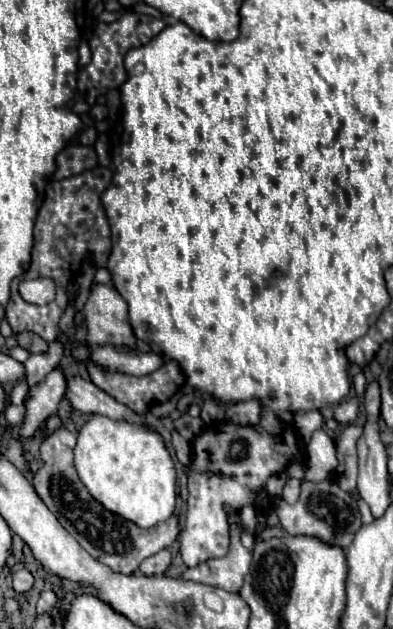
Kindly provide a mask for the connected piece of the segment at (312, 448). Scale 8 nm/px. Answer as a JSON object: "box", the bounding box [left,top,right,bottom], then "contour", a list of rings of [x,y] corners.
{"box":[306,428,338,482],"contour":[[[322,428],[316,430],[306,446],[308,458],[306,458],[306,480],[310,482],[322,482],[332,476],[334,468],[338,466],[336,460],[336,446],[334,440],[324,432]]]}

